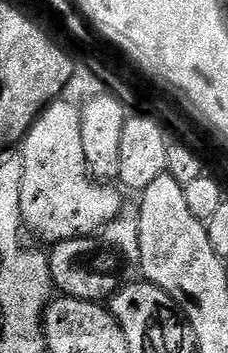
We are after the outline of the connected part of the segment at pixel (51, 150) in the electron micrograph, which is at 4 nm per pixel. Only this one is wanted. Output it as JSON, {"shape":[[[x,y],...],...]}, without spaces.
{"shape":[[[55,100],[44,107],[18,146],[22,156],[20,221],[27,233],[29,230],[37,234],[47,244],[99,235],[119,216],[122,207],[121,191],[93,178],[88,171],[82,148],[81,107],[62,101]]]}

